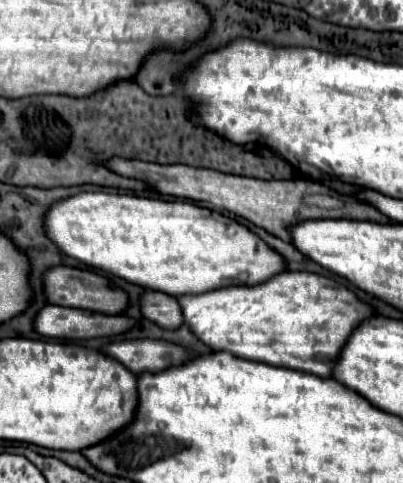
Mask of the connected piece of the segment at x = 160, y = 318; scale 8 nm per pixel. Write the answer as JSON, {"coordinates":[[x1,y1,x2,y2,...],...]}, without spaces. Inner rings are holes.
{"coordinates":[[147,291,141,301,141,313,145,319,161,325,163,329,179,329,183,325,181,305,167,293]]}

